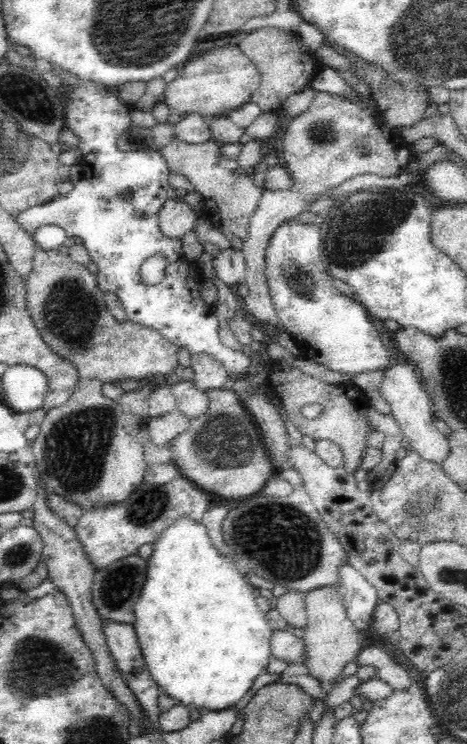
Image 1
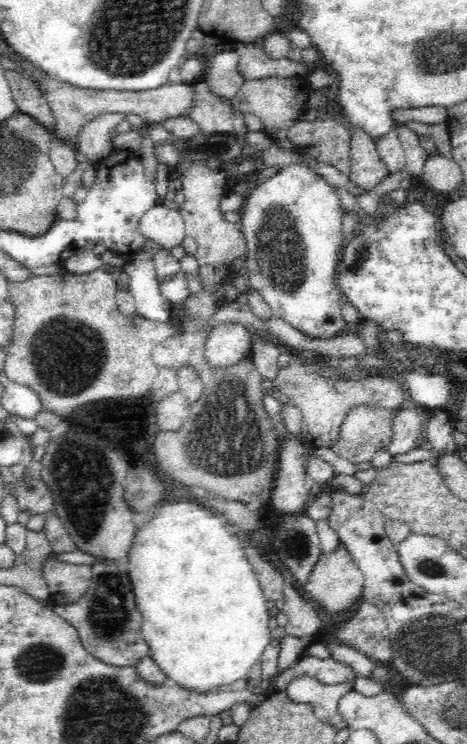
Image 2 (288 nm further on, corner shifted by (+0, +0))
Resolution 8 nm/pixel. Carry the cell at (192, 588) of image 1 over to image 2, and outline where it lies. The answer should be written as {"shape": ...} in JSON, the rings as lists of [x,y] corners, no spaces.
{"shape":[[[196,500],[166,502],[164,506],[160,502],[152,510],[156,512],[150,512],[150,520],[140,522],[126,558],[136,606],[144,618],[142,636],[150,646],[150,656],[170,682],[194,694],[208,694],[220,686],[246,680],[252,666],[262,660],[262,652],[272,642],[268,628],[272,612],[268,610],[248,554],[244,554],[240,540],[234,538],[236,534],[228,530],[228,522],[220,522],[220,516],[198,506]]]}

